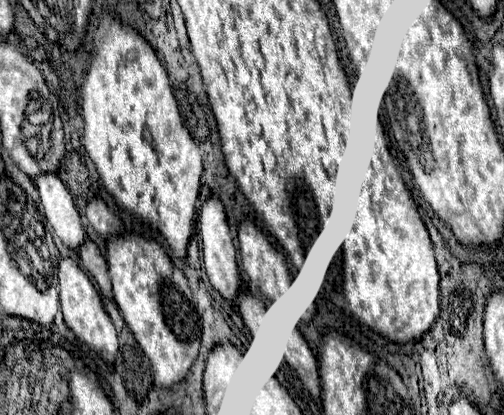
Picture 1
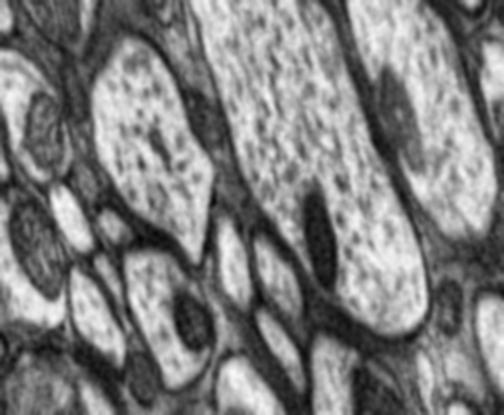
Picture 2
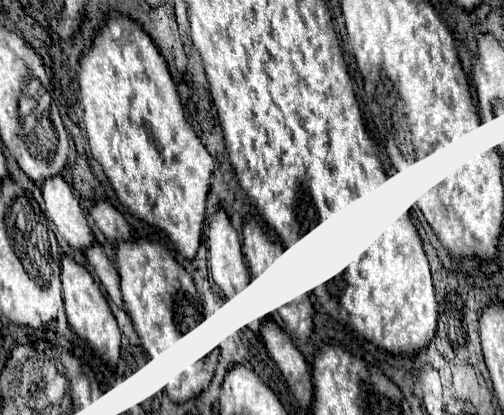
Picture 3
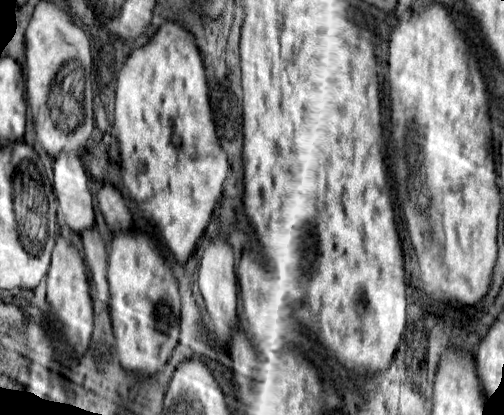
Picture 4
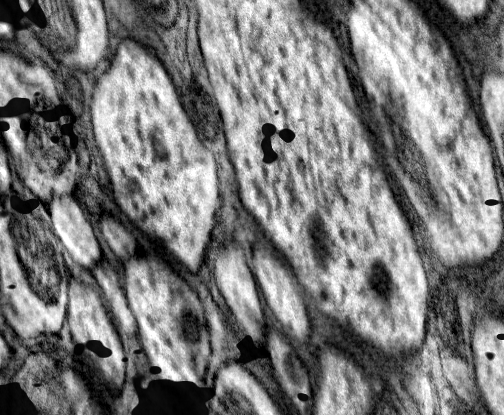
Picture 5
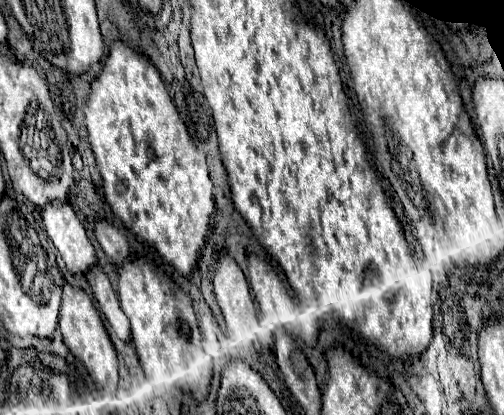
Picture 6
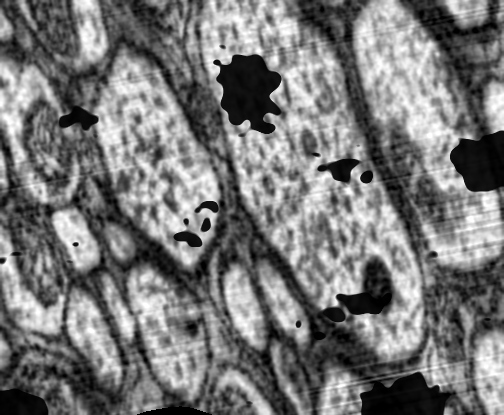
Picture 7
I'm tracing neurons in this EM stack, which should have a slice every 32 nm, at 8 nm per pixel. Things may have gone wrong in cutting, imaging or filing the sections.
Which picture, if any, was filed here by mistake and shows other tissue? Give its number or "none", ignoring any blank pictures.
none

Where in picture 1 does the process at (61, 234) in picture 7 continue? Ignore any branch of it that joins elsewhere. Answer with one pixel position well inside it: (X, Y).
(60, 211)

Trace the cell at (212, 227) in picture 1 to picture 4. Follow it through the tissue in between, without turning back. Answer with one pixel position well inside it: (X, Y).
(217, 281)

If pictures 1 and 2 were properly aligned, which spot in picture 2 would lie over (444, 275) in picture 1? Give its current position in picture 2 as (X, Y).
(432, 269)

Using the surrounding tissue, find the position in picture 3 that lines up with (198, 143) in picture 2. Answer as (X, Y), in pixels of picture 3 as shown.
(192, 133)

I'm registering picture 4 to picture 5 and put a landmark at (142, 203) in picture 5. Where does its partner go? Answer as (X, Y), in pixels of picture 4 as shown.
(145, 184)

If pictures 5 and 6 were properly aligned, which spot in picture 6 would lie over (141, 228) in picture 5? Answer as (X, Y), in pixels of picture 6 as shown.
(134, 230)

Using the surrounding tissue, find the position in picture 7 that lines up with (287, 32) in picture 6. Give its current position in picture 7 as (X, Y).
(294, 30)

